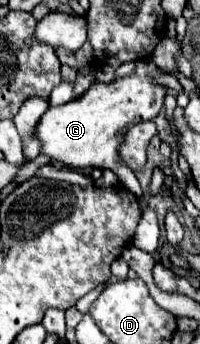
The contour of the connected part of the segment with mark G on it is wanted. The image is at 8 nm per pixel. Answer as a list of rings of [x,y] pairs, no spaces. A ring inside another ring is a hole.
[[[137,60],[135,66],[137,68],[131,76],[117,78],[111,84],[95,82],[95,84],[89,86],[89,90],[83,96],[75,98],[73,102],[63,104],[63,106],[55,106],[55,108],[51,106],[43,114],[43,118],[39,120],[39,124],[35,128],[35,138],[41,142],[41,154],[49,156],[51,162],[61,162],[63,166],[67,166],[71,170],[81,170],[81,168],[101,168],[103,170],[103,168],[109,168],[119,176],[119,184],[123,188],[127,188],[131,194],[141,198],[143,192],[141,192],[139,180],[135,178],[135,174],[131,170],[125,170],[125,166],[121,166],[117,148],[119,148],[119,142],[121,142],[121,134],[125,134],[129,124],[133,126],[139,120],[153,120],[159,114],[159,110],[163,106],[163,98],[165,98],[165,88],[159,86],[157,82],[153,82],[153,78],[151,78],[151,74],[155,70],[159,70],[153,60]]]

